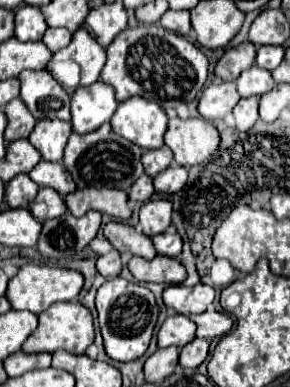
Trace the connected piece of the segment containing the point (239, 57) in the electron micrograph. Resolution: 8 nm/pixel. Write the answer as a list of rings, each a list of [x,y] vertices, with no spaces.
[[[244,42],[236,48],[228,48],[224,56],[216,64],[216,76],[220,80],[236,80],[242,70],[250,68],[256,58],[256,46],[250,42]]]

